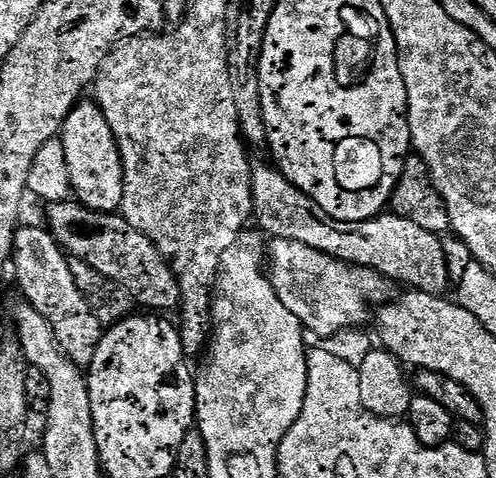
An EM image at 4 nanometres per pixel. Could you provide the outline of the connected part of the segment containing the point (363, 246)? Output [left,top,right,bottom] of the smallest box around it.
[257,185,451,296]

